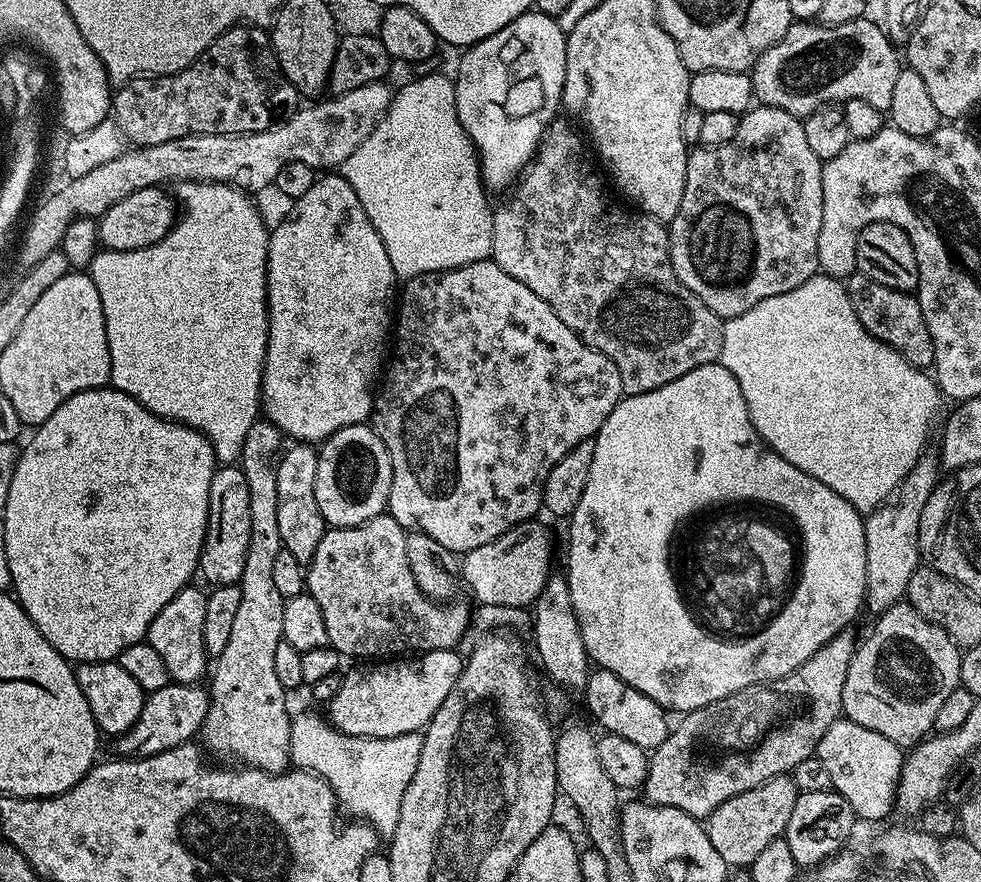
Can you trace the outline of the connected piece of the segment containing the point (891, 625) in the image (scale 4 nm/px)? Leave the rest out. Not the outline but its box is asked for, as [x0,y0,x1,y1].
[842,602,961,750]

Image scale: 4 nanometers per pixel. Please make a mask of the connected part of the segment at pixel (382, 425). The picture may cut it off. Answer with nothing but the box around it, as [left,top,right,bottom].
[370,258,624,554]

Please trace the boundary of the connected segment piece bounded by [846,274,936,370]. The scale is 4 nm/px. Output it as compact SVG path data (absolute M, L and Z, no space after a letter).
M859 274L849 276L846 287L848 301L854 306L854 314L858 314L858 322L862 322L870 335L898 350L898 354L902 354L902 358L915 368L928 370L935 365L934 342L930 338L930 330L926 330L925 305L919 304L913 293L899 292Z

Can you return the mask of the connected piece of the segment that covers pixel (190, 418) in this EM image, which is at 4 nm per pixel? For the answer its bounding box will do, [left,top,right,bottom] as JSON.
[90,182,270,466]

